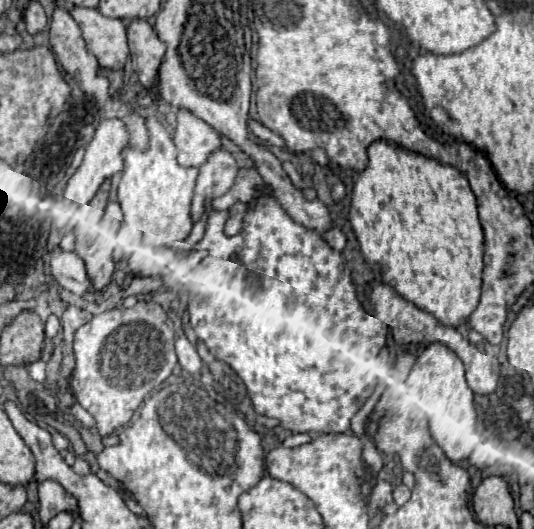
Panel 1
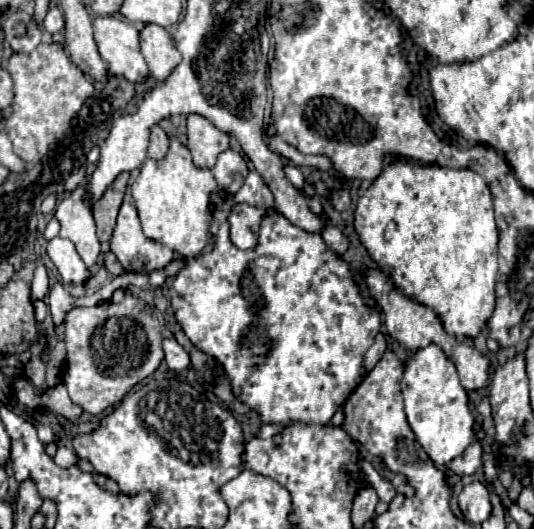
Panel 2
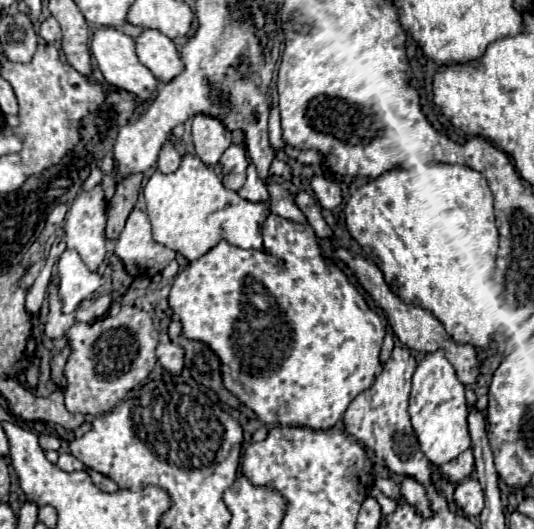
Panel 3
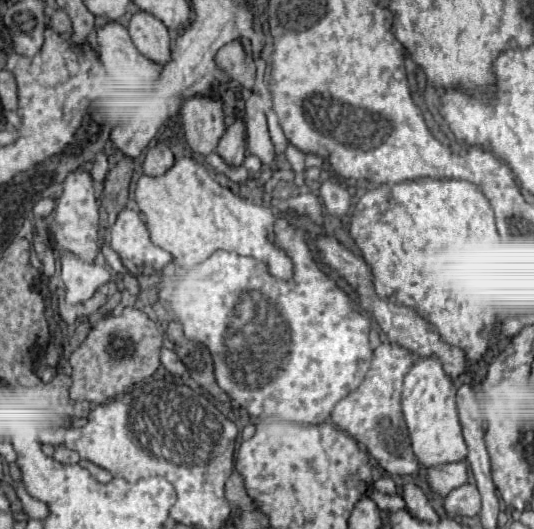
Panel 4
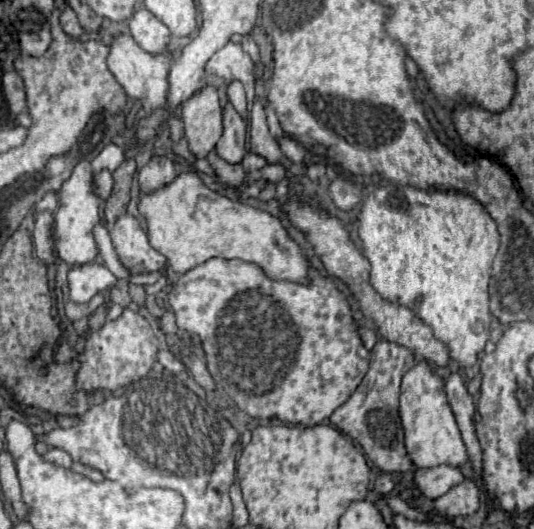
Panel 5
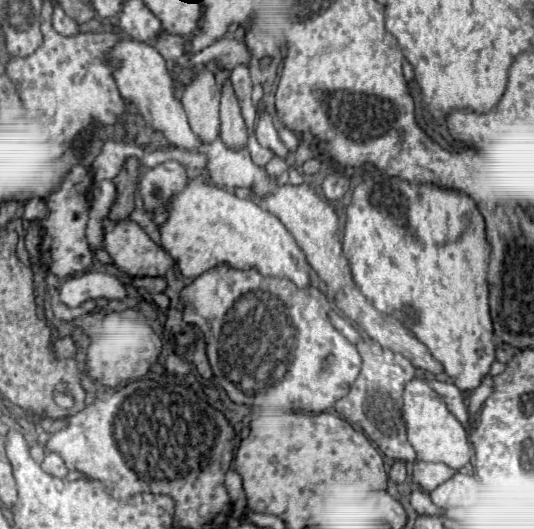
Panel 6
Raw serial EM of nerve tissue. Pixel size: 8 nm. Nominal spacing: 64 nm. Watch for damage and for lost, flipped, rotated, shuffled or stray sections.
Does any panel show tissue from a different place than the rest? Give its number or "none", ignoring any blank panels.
none

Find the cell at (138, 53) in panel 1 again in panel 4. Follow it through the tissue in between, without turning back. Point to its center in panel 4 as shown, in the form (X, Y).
(152, 38)

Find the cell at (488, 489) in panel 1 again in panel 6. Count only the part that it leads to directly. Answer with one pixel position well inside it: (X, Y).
(462, 490)

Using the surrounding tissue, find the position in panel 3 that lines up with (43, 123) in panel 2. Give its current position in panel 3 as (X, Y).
(49, 129)

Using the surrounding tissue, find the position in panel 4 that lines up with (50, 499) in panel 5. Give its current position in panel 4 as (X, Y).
(58, 498)

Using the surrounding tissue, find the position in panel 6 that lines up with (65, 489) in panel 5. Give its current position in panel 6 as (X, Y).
(64, 494)

